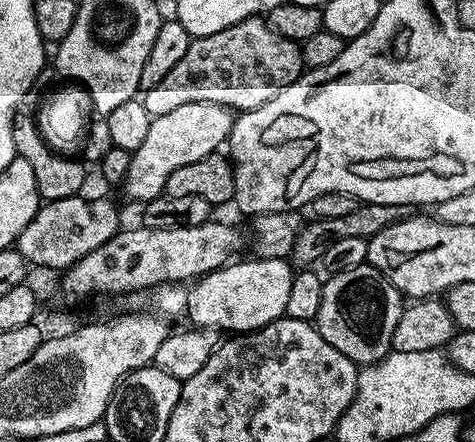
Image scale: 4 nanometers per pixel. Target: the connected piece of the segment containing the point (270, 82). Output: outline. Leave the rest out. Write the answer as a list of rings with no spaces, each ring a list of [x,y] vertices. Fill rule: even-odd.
[[[251,16],[238,22],[238,26],[230,26],[230,30],[195,37],[174,70],[170,70],[158,86],[147,89],[142,99],[152,117],[170,114],[170,110],[178,110],[178,106],[190,102],[208,102],[237,113],[249,112],[273,100],[304,71],[300,44],[282,38],[282,34],[269,26],[267,19]]]

